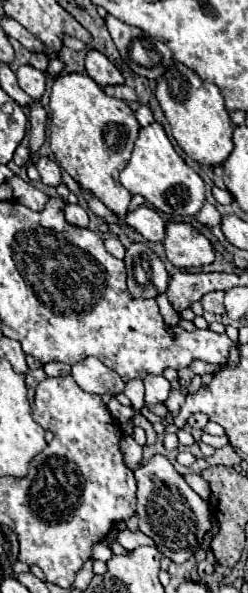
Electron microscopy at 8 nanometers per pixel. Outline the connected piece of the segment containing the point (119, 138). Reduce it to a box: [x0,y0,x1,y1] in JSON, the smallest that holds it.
[49,73,139,215]

